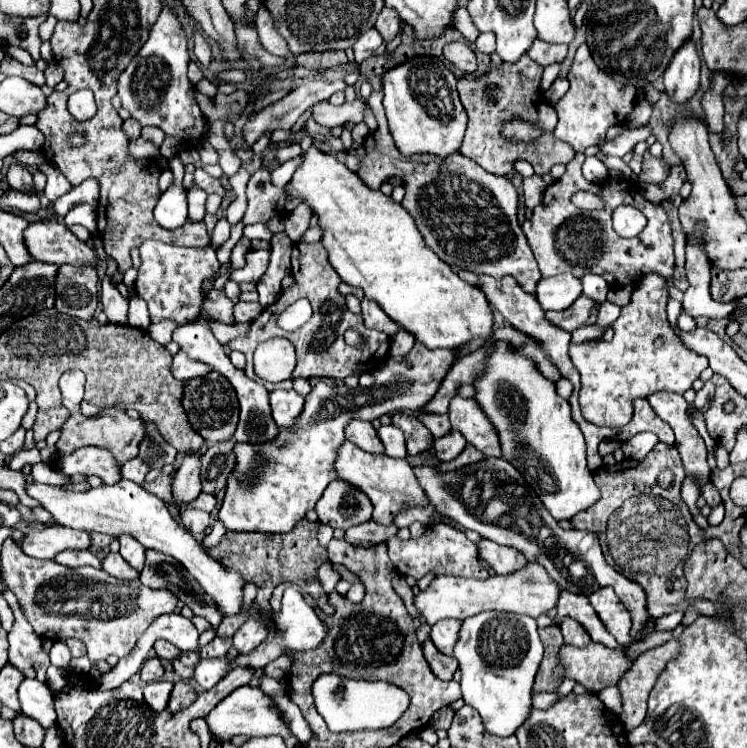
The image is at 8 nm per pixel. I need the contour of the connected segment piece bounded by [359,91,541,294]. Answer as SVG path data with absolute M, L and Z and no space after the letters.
M373 91L367 100L371 110L375 110L379 128L365 140L367 156L361 160L359 176L369 188L379 188L391 176L403 180L403 208L415 218L427 246L443 262L495 278L511 274L525 292L533 294L541 272L517 220L517 190L513 184L505 176L489 174L477 162L461 156L461 152L453 152L445 160L429 154L401 156L393 144L393 136L389 136L382 100L383 91Z

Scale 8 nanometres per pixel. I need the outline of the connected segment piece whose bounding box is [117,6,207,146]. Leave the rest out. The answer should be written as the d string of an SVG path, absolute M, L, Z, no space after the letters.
M163 6L157 22L149 32L149 40L141 46L125 72L121 72L117 96L121 98L123 108L129 110L131 118L141 126L161 128L165 136L183 140L189 146L199 146L205 138L207 122L195 100L195 88L187 80L187 64L187 36L171 8Z

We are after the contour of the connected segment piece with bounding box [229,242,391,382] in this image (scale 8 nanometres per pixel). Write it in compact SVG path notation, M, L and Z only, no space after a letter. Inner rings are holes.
M317 242L317 244L295 244L295 254L291 260L291 276L295 278L295 286L289 290L283 290L277 298L277 302L273 302L271 306L267 306L263 310L263 314L251 322L251 332L249 338L237 338L233 342L229 342L231 350L241 350L247 358L245 364L245 372L249 378L257 380L255 372L253 372L253 352L257 348L257 344L261 344L263 340L281 336L291 340L291 344L295 346L297 352L297 368L293 378L297 376L305 376L305 378L333 378L343 382L349 376L361 376L365 372L373 372L377 368L377 360L381 356L389 356L389 346L391 346L391 338L385 332L377 332L377 330L367 330L363 326L363 316L361 314L353 314L347 306L345 306L345 298L337 292L337 286L341 282L341 278L337 276L337 272L331 268L331 264L327 262L327 252L325 248ZM299 298L309 298L313 304L313 316L307 324L303 324L301 328L293 330L293 332L285 332L283 328L277 326L277 318L279 314L291 306L293 302L297 302ZM355 328L357 332L361 332L367 340L367 344L363 348L351 348L345 344L343 334L345 330Z

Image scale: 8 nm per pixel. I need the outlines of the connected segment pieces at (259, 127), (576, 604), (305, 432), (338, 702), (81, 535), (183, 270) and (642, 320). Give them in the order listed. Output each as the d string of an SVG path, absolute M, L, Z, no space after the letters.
M315 80L315 82L299 84L285 98L263 108L261 112L257 112L255 116L247 120L247 124L243 126L245 144L253 146L259 140L259 136L263 136L265 132L289 130L307 108L311 108L317 102L327 100L331 94L339 90L345 90L345 86L347 84L343 80L337 80L337 82Z
M561 590L561 596L559 596L555 608L557 608L557 616L553 618L555 624L559 624L565 616L571 616L589 632L593 642L605 644L607 648L621 648L617 644L617 640L607 632L607 628L601 624L599 616L593 612L593 606L589 604L587 596L573 594L569 590Z
M415 342L413 350L401 364L385 360L385 364L373 372L375 384L369 388L349 388L345 384L329 386L317 382L317 386L305 396L305 408L293 428L279 428L277 436L265 444L237 442L233 446L237 464L233 476L227 480L219 522L223 522L227 532L291 532L295 524L315 508L323 490L335 478L335 452L345 440L343 430L349 420L375 420L383 414L405 410L419 412L419 408L423 408L423 404L427 404L437 392L453 364L453 354L453 350L427 350Z
M321 674L311 686L311 694L315 700L317 712L323 716L331 732L389 728L409 708L407 692L383 680L351 680L351 678L343 678L337 674Z
M61 524L37 526L25 534L23 552L33 558L55 558L63 550L89 550L91 532L65 528Z
M147 240L139 246L139 254L141 254L141 268L135 280L135 292L147 302L151 322L173 320L179 326L183 326L187 322L197 320L203 304L201 282L219 270L215 248L213 246L179 248L173 244Z
M655 272L643 276L631 294L631 302L623 306L621 316L613 322L613 340L593 340L571 344L569 356L581 374L579 402L583 416L597 426L625 426L633 418L633 400L647 398L653 392L667 390L683 394L709 366L705 356L685 348L681 338L667 322L669 286Z

